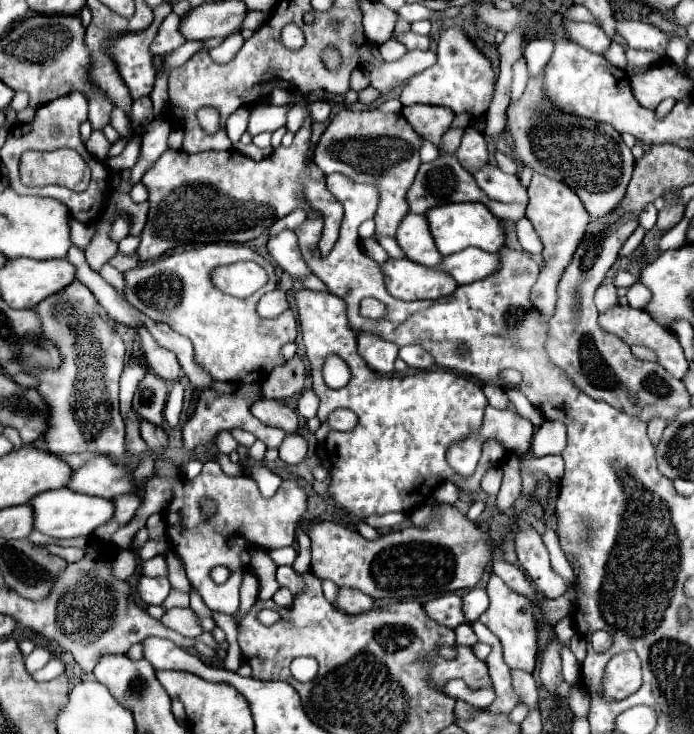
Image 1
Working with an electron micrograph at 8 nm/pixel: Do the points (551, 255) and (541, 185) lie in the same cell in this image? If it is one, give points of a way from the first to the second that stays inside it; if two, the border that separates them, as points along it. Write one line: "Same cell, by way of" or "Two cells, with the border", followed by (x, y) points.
Same cell, by way of (545, 220)

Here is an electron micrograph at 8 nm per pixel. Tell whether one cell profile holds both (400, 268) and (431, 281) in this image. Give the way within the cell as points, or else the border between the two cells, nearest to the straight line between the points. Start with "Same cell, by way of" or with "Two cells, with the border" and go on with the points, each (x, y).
Same cell, by way of (415, 277)

